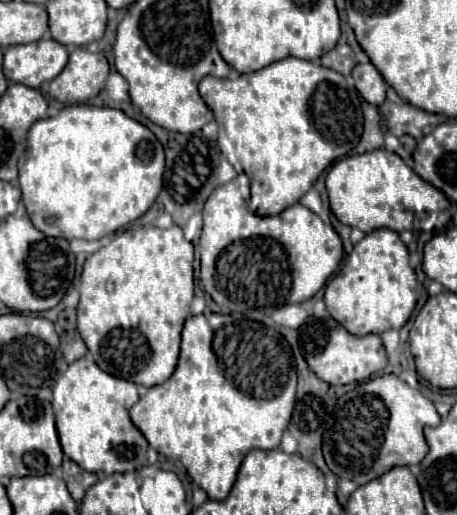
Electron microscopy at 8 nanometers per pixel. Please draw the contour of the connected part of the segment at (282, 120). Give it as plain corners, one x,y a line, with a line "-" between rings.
296,57
276,61
260,71
240,75
234,81
208,75
200,81
200,97
212,109
214,119
220,125
218,145
222,155
236,167
238,173
244,171
250,177
250,209
256,215
278,215
290,205
298,203
300,197
306,195
308,189
316,183
320,173
332,161
350,153
358,145
362,135
362,113
354,109
348,97
344,75

